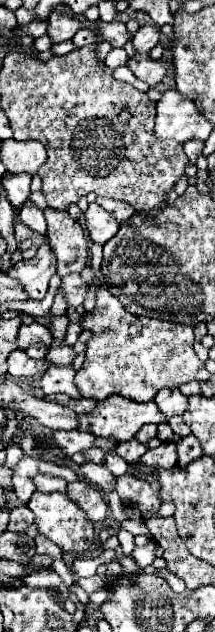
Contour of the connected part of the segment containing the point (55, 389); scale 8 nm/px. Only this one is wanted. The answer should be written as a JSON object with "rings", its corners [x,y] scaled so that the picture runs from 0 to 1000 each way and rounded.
{"rings":[[[228,578],[209,593],[191,597],[191,616],[209,625],[265,625],[265,622],[312,622],[340,631],[367,631],[367,616],[340,606],[349,587],[330,581],[256,581]]]}

